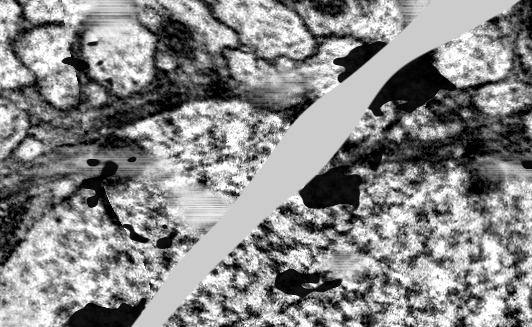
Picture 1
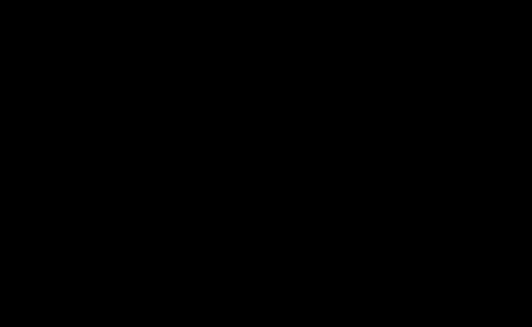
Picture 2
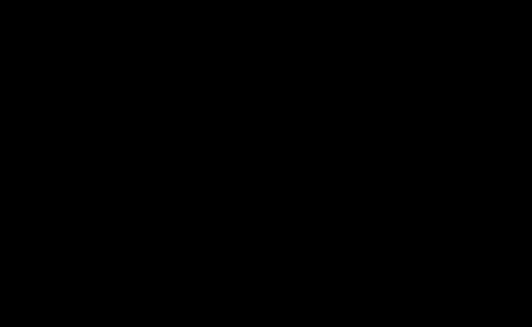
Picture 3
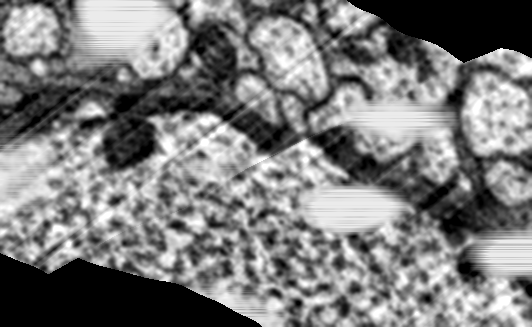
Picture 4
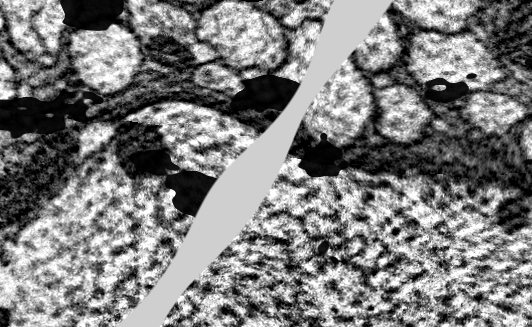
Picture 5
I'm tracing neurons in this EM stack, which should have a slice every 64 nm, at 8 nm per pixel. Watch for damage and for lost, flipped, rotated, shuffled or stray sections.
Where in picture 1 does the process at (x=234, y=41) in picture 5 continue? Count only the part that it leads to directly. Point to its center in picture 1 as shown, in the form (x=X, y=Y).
(x=270, y=29)

